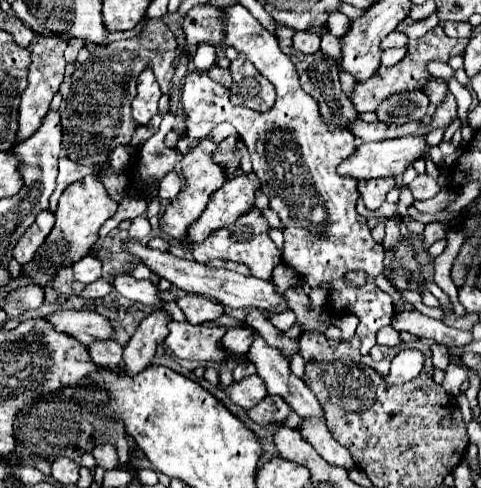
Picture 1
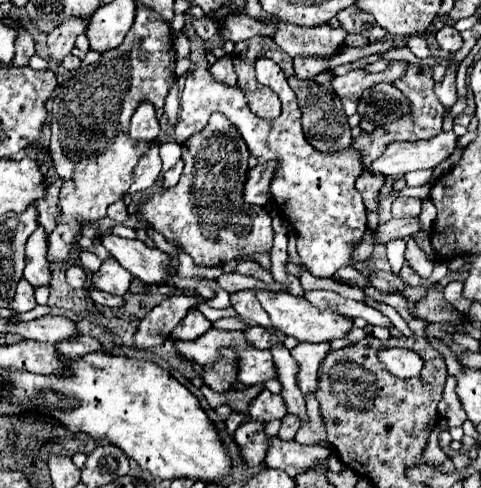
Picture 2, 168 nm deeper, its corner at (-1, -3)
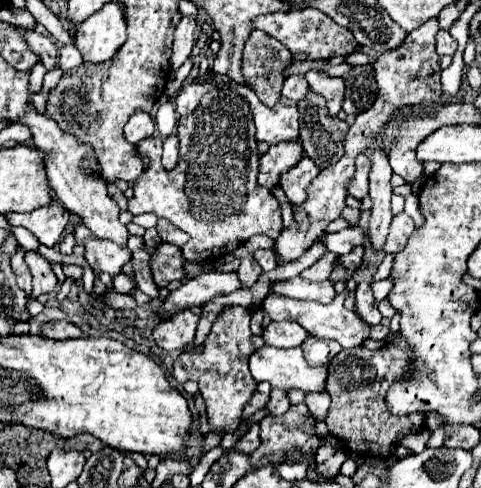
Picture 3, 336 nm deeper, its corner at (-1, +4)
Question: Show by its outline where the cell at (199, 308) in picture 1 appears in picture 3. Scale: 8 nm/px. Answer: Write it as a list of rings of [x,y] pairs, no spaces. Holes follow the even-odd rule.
[[[192,311],[176,313],[176,315],[164,319],[162,323],[158,323],[152,331],[152,337],[154,337],[156,345],[168,353],[176,351],[176,349],[184,349],[186,345],[192,343],[194,335],[196,335],[198,319],[200,317]]]

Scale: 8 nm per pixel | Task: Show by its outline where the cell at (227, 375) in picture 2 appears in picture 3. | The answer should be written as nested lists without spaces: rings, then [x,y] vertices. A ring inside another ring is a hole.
[[[240,305],[224,307],[224,311],[214,321],[208,339],[204,341],[204,351],[186,351],[172,365],[172,377],[178,383],[184,383],[188,379],[198,383],[200,395],[206,403],[208,425],[214,433],[226,435],[238,429],[238,425],[242,423],[242,409],[252,399],[258,385],[248,371],[248,357],[256,351],[252,343],[250,319],[252,313]]]

